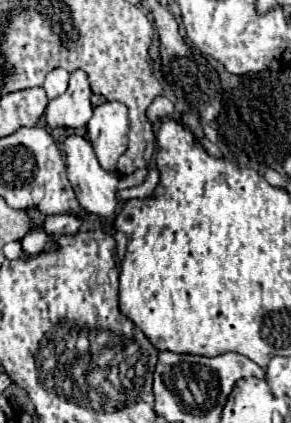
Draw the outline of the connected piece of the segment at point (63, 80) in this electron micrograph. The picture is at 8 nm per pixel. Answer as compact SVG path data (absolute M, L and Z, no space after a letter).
M56 68L54 72L48 72L42 88L46 90L46 94L48 94L50 100L56 98L56 96L60 96L60 94L64 94L66 88L68 88L68 72L62 70L62 68Z

